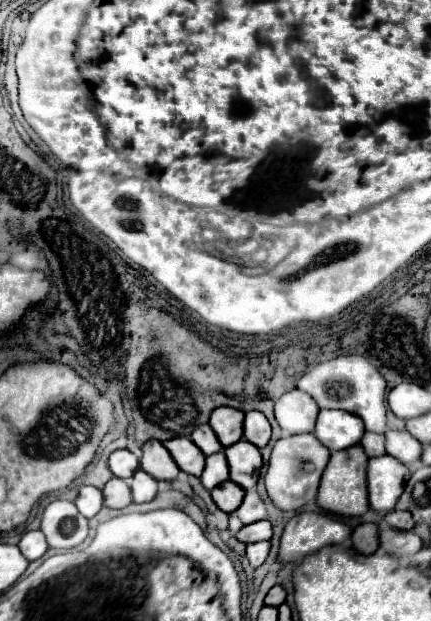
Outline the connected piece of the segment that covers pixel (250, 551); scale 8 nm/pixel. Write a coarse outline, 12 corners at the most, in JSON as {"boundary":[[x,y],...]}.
{"boundary":[[269,541],[249,543],[247,559],[259,567],[269,555]]}

